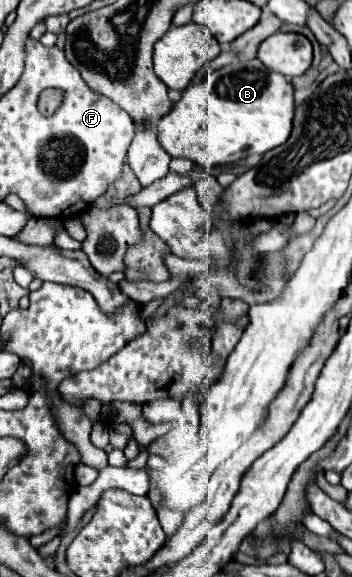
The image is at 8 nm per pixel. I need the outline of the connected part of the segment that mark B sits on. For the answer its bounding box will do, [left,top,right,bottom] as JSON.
[158,58,294,170]

